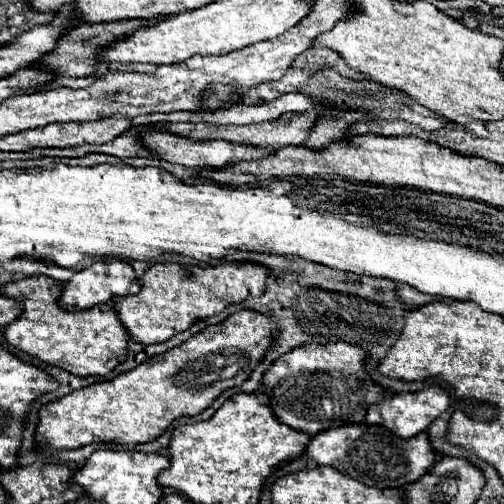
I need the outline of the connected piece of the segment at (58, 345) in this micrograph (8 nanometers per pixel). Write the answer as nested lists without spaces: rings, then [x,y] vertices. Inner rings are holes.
[[[32,276],[8,282],[4,286],[4,294],[24,302],[22,316],[4,330],[6,340],[14,348],[38,358],[44,364],[58,366],[78,376],[106,376],[126,360],[130,334],[110,304],[100,304],[82,312],[62,310],[58,306],[62,284],[48,276]],[[24,290],[34,290],[34,298],[26,298]]]

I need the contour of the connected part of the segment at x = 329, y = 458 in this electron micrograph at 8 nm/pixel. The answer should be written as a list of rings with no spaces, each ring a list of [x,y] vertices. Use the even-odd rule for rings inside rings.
[[[364,422],[340,426],[340,428],[332,428],[322,434],[316,434],[310,440],[306,454],[318,464],[332,466],[338,472],[380,490],[406,488],[410,482],[416,482],[418,478],[422,478],[422,474],[426,474],[426,470],[430,470],[430,466],[434,466],[438,458],[434,448],[430,446],[426,432],[404,440],[382,426],[370,426]]]

